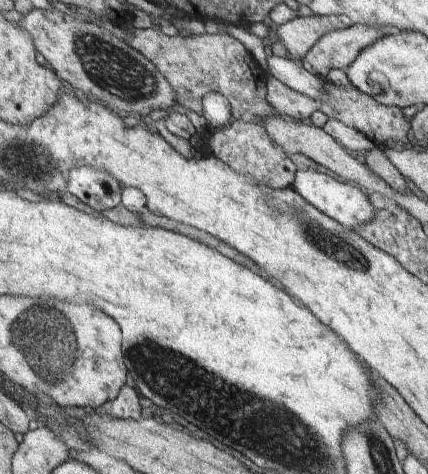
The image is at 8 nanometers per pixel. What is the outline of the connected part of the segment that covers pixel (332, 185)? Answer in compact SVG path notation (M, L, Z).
M297 170L292 188L296 189L311 205L314 205L318 210L326 213L330 218L337 220L347 229L355 229L369 223L376 215L375 206L368 195L354 184L346 184L340 182L332 176L326 174L318 174L313 170Z

